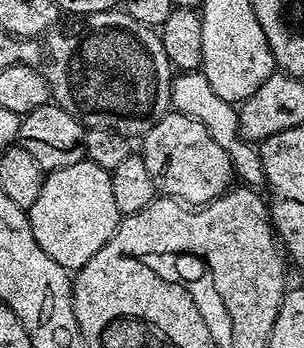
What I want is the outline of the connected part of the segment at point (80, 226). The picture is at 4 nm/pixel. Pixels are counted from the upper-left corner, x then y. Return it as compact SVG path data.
M85 159L72 167L49 170L28 216L32 235L47 255L67 271L82 269L118 229L120 214L112 195L110 170Z

